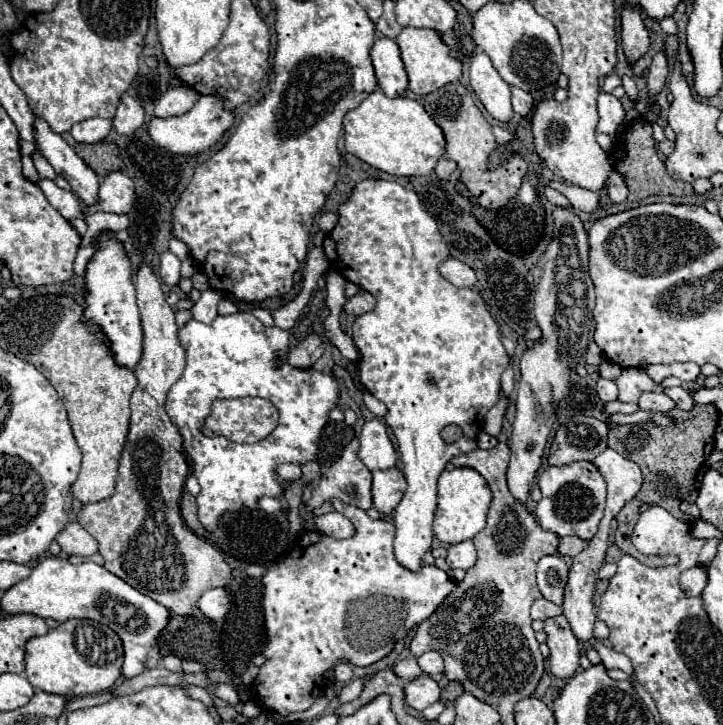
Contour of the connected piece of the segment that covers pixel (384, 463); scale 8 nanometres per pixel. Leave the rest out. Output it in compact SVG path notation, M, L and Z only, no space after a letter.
M370 419L360 431L360 451L362 463L370 469L392 469L396 465L396 451L386 433L386 425L380 419Z

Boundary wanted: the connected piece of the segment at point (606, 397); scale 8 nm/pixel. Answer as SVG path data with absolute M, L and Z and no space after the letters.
M600 379L598 385L596 385L596 391L598 391L598 397L602 401L616 401L618 399L618 387L614 381L608 381L608 379Z

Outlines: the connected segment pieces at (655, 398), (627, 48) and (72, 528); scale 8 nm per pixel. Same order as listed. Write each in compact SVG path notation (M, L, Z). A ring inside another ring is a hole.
M644 393L638 403L640 403L640 409L658 409L658 411L676 409L676 403L664 393Z
M624 7L622 11L622 45L628 63L640 59L650 47L648 33L642 23L642 13L636 7Z
M68 523L66 529L58 535L58 545L62 547L62 551L66 555L80 555L80 557L88 557L94 555L98 551L98 543L96 539L80 525L80 523Z

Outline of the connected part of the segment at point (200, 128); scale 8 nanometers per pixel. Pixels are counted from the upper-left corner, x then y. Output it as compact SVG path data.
M200 95L196 105L188 113L170 119L158 119L158 117L152 119L148 125L148 133L160 147L166 147L172 153L198 155L198 153L206 153L212 145L216 145L222 139L222 135L232 127L232 123L234 123L234 111L224 109L222 97Z

